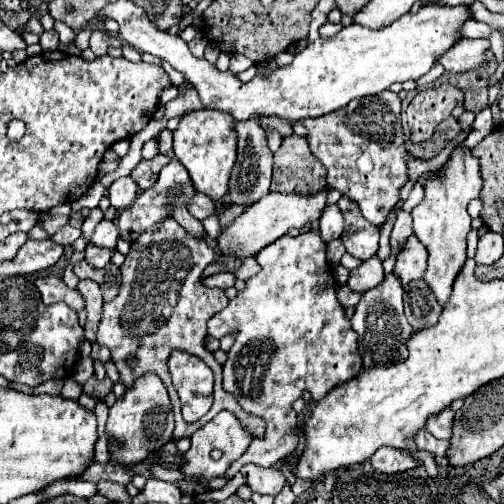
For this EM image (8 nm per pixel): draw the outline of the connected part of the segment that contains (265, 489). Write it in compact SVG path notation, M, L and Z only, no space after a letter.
M246 464L240 472L246 478L246 484L254 492L260 492L260 494L276 496L282 490L282 486L286 484L284 474L276 468L262 468L258 464Z

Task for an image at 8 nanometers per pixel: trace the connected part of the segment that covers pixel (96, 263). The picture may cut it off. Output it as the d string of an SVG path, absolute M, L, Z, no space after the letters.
M88 242L88 246L86 246L86 252L84 252L86 256L86 262L88 264L92 264L94 268L104 268L108 262L110 262L110 256L114 254L114 252L110 252L110 250L104 250L104 248L96 248L94 244L90 244Z

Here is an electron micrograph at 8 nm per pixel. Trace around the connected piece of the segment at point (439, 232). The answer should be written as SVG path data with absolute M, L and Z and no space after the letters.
M456 148L444 172L432 174L424 184L424 200L412 210L414 218L414 236L428 250L428 270L424 272L424 280L434 292L440 306L444 306L452 294L452 284L466 262L466 236L470 232L472 218L468 214L468 202L480 196L482 178L480 164L470 154L468 148Z

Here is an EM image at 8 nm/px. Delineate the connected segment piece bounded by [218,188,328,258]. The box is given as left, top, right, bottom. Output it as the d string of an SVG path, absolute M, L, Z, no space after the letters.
M326 188L312 196L300 196L298 192L294 192L294 194L270 192L268 196L264 196L250 208L246 208L230 226L226 226L222 230L222 234L218 236L220 250L224 254L234 254L234 256L242 256L242 258L256 256L256 252L260 252L264 246L272 244L280 236L284 236L290 228L300 230L302 226L318 220L326 208L326 194L328 194Z

